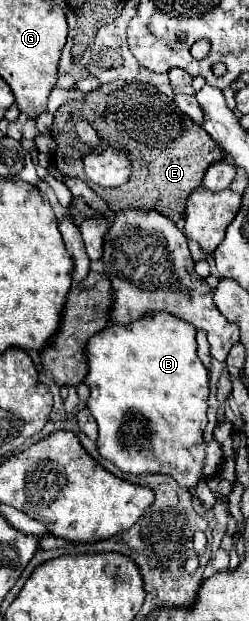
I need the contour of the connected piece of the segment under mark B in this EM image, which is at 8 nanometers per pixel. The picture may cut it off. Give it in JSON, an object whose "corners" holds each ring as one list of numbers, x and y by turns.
{"corners":[[149,314,149,318,139,318,137,322,129,322,129,326,111,324,89,338,85,354,89,370,83,382,91,390,87,408,99,426,97,448,103,458,133,476,169,474,185,488,195,486,201,476,209,478,219,470,223,460,219,444,203,442,209,376,197,358,195,328,189,322,173,314]]}

